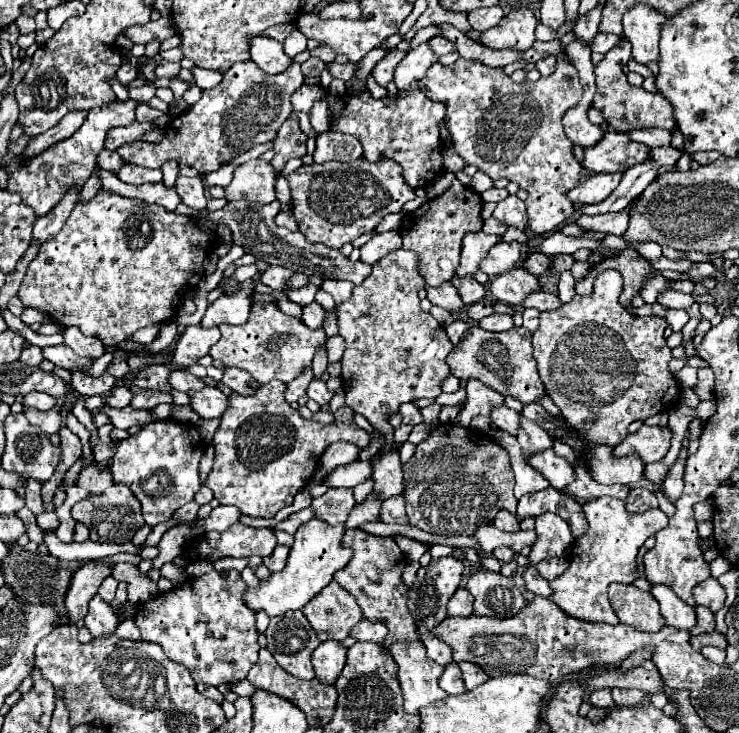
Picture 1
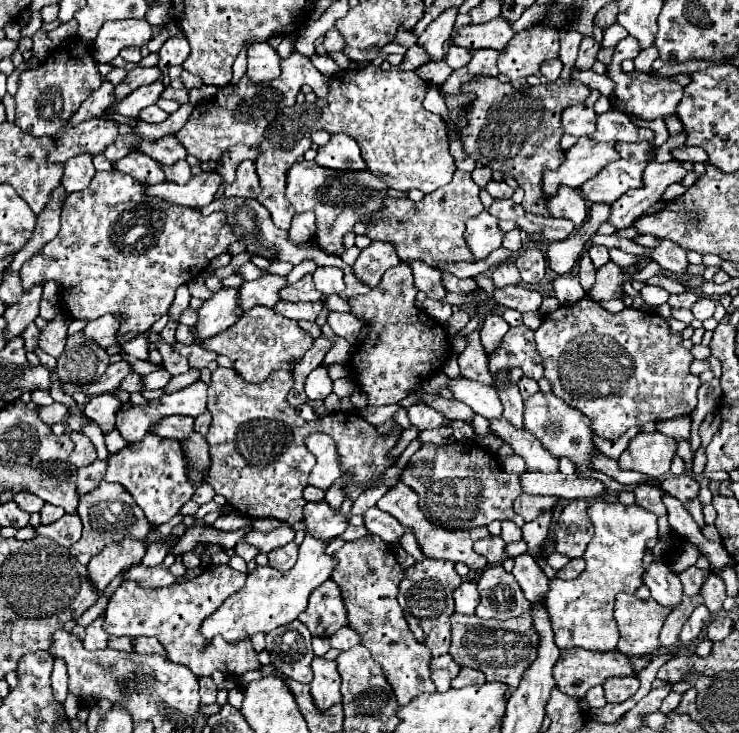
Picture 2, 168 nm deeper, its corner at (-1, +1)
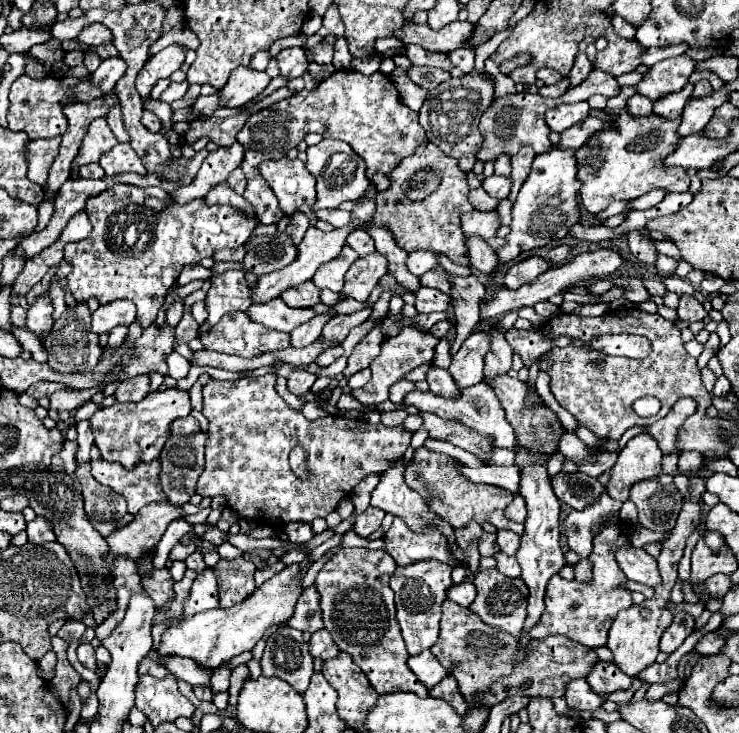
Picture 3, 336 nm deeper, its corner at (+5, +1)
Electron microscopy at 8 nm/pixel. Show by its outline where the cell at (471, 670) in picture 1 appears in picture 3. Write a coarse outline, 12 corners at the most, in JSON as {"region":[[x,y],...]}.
{"region":[[452,674],[430,690],[434,698],[444,698],[458,712],[468,712],[460,696],[460,686]]}

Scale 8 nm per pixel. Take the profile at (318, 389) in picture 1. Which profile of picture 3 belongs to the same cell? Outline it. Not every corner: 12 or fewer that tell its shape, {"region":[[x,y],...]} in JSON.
{"region":[[294,372],[288,388],[298,398],[312,390],[314,374]]}

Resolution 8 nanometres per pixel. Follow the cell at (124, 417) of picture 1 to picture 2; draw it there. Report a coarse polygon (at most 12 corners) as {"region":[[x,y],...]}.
{"region":[[168,416],[154,426],[162,438],[184,440],[194,432],[192,416]]}

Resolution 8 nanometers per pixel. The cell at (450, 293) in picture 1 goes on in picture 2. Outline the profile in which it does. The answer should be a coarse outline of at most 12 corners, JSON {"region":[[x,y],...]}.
{"region":[[408,262],[414,284],[432,300],[446,290],[440,272],[424,262]]}

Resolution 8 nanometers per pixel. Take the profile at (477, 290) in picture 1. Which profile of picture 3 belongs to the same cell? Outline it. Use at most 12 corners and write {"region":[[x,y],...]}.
{"region":[[444,268],[426,272],[422,286],[438,288],[450,294],[452,284]]}

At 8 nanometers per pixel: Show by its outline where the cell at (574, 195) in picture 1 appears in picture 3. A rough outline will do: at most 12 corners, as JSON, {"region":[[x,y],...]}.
{"region":[[634,118],[576,150],[580,202],[590,214],[652,188],[688,190],[662,168],[678,120]]}

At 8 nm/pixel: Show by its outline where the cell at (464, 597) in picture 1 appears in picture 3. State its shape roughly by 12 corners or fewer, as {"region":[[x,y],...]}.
{"region":[[472,582],[454,584],[448,598],[462,608],[468,608],[476,598]]}

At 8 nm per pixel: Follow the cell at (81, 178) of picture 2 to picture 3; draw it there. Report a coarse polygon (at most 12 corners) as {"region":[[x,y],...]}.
{"region":[[106,118],[94,120],[72,160],[70,178],[80,166],[98,162],[118,140]]}

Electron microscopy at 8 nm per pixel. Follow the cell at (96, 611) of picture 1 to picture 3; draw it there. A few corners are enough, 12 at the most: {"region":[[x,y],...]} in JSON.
{"region":[[82,642],[76,650],[78,660],[96,670],[94,646],[90,642]]}

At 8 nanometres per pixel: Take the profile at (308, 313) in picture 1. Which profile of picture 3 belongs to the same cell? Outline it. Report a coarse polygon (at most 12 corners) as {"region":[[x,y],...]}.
{"region":[[280,298],[252,304],[254,322],[292,332],[314,316],[312,308],[290,308]]}

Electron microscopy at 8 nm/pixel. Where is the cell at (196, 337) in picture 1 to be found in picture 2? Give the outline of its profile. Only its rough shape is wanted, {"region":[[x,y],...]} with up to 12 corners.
{"region":[[220,288],[198,310],[202,342],[234,326],[242,314],[238,288]]}

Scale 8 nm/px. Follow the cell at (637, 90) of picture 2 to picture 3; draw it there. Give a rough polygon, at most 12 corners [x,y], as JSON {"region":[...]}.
{"region":[[676,56],[654,64],[636,84],[656,102],[688,84],[694,60]]}

